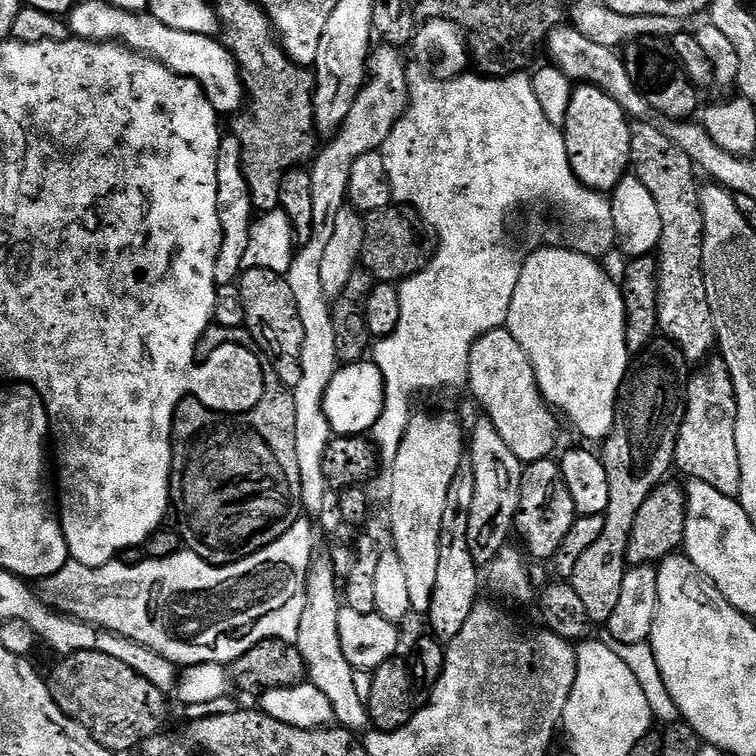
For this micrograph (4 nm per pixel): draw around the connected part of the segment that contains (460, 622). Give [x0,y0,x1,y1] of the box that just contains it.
[426,463,482,642]

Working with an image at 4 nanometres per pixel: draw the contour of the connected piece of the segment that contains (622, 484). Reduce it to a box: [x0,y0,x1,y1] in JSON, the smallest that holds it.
[570,338,690,625]

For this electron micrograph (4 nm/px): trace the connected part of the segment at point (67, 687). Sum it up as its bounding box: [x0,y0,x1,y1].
[47,651,169,754]

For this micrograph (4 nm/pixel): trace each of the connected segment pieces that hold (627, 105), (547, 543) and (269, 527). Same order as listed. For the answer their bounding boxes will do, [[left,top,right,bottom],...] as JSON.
[[547,26,649,118],[514,459,577,561],[170,366,304,564]]

